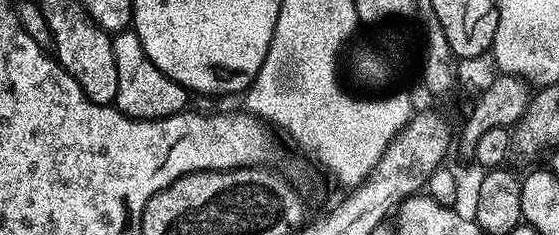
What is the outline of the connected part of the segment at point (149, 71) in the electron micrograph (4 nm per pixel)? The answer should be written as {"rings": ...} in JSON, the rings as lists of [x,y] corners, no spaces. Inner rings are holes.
{"rings":[[[132,31],[115,33],[114,58],[116,59],[116,95],[113,104],[126,117],[134,117],[137,121],[159,121],[183,112],[187,108],[188,91],[180,83],[176,83],[144,51],[140,39]]]}

